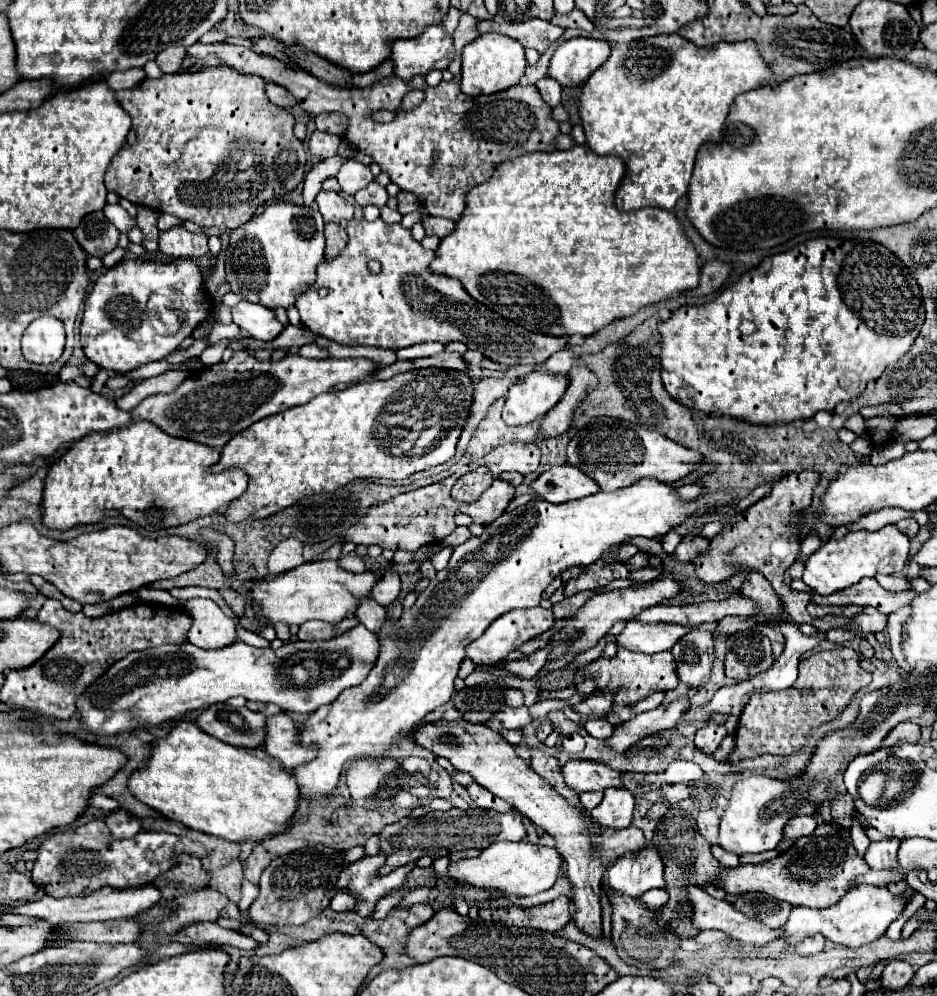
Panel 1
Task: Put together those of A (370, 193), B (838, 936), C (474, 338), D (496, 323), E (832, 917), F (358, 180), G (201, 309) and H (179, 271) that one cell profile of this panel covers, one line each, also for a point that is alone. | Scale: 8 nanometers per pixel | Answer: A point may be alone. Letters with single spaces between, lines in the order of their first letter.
A
B E
C D
F
G H

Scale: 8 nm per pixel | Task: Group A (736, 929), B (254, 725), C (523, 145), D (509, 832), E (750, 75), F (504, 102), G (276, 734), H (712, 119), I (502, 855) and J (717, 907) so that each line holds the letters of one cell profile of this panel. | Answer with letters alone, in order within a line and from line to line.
A J
B
C F
D
E H
G
I

